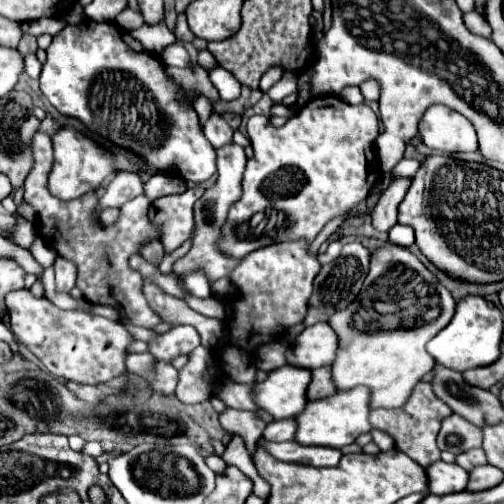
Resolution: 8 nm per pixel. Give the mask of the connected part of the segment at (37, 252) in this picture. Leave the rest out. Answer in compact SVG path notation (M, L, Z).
M36 240L36 242L34 242L34 246L30 248L30 252L32 252L32 256L36 258L36 262L38 262L42 268L52 266L52 264L54 264L54 260L56 260L56 252L54 252L54 250L50 250L46 244L42 244L40 240Z

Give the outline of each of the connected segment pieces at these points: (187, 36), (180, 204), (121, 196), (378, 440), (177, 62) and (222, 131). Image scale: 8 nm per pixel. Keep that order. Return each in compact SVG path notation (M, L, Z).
M178 14L176 28L174 28L174 36L176 36L176 40L180 40L180 42L192 42L192 40L194 40L194 34L190 32L190 28L188 28L188 24L186 24L186 16L184 16L184 14Z
M194 184L184 194L164 196L164 198L158 198L156 202L152 202L150 220L154 224L164 226L162 242L166 246L166 252L176 250L182 242L186 242L190 238L192 226L194 226L192 206L202 196L202 192L204 192L204 188Z
M118 172L114 176L114 180L108 184L106 194L100 198L98 214L108 206L120 208L124 202L128 202L140 194L144 194L142 178L138 174L132 174L132 172Z
M374 429L371 431L371 435L372 441L378 446L380 451L385 452L394 448L394 440L386 432Z
M180 42L166 46L166 58L160 58L160 60L164 66L178 66L178 68L184 68L190 64L188 52L184 50L184 46Z
M212 114L210 120L204 124L204 136L210 140L210 144L214 148L232 144L232 134L234 134L234 130L218 114Z

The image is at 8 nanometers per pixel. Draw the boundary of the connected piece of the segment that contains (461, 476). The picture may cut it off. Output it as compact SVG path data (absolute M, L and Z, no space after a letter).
M436 462L426 468L428 478L428 492L434 496L444 496L452 492L462 492L468 482L468 472L458 468L456 464Z

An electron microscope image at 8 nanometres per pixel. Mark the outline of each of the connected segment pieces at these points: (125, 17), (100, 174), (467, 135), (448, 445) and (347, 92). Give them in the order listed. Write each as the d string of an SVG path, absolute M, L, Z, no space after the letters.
M124 10L122 14L118 14L116 24L130 32L130 30L140 28L140 26L144 24L144 18L142 18L142 14L140 14L140 12L136 12L136 10Z
M60 128L54 136L54 166L48 176L48 190L52 196L60 200L74 200L80 198L82 194L96 190L104 178L114 176L118 172L116 162L108 150L92 142L88 136L72 130L72 128Z
M434 104L430 106L420 124L418 134L422 142L438 152L476 152L476 132L474 126L456 110Z
M458 414L448 416L442 422L438 434L438 448L448 450L452 454L462 454L472 448L482 446L482 430Z
M346 86L340 92L340 98L346 100L348 104L360 104L360 102L364 102L364 96L362 96L362 92L360 92L358 86Z

